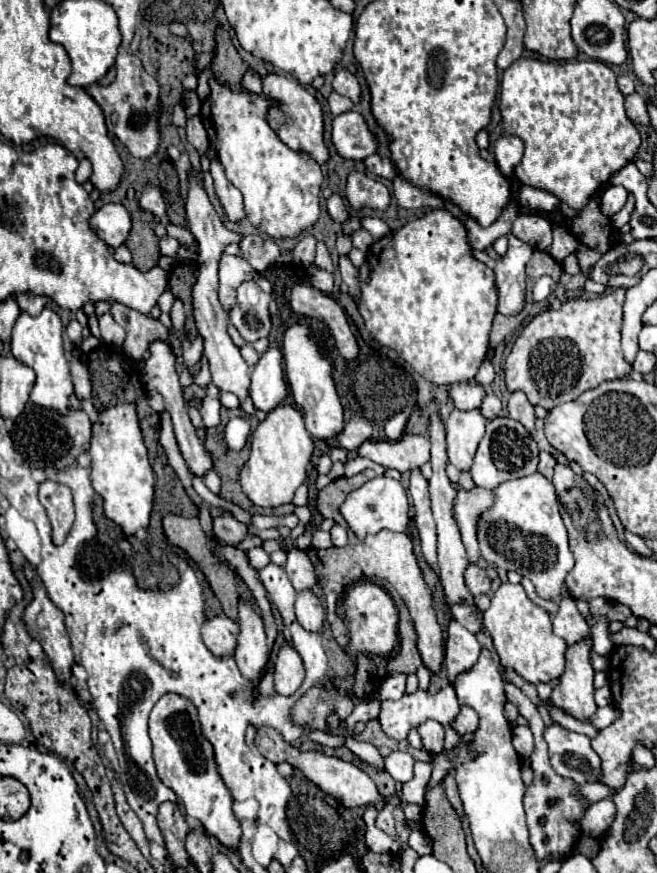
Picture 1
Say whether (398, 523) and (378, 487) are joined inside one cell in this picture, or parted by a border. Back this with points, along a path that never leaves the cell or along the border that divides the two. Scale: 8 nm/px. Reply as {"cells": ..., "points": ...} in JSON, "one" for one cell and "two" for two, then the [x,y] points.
{"cells":"one","points":[[385,511]]}

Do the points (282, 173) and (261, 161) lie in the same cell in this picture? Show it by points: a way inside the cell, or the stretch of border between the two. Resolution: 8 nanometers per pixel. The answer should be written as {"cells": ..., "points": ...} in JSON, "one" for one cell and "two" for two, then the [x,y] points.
{"cells":"one","points":[[272,165]]}

